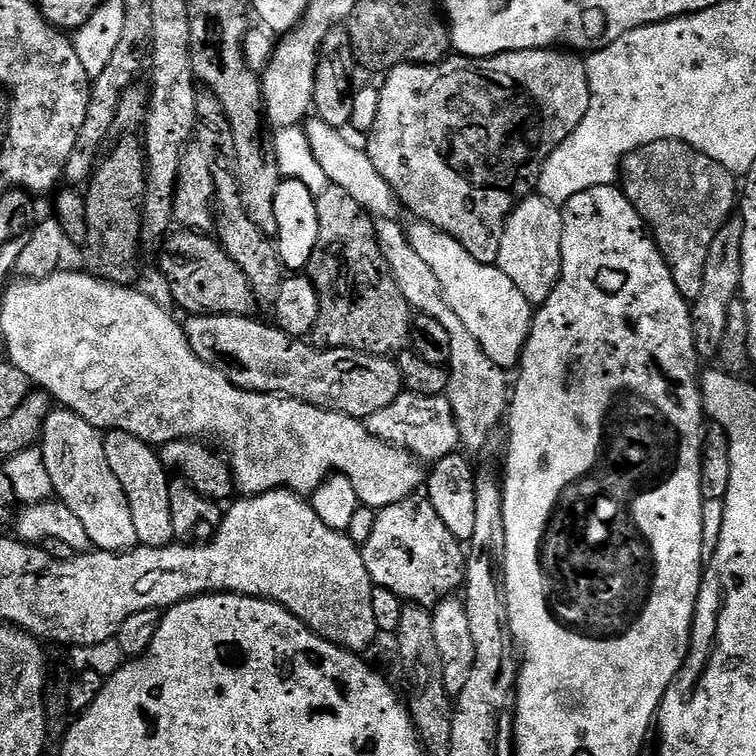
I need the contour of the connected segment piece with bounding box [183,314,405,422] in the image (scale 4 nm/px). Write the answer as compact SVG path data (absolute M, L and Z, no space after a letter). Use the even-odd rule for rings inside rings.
M192 314L183 321L184 333L194 350L194 354L198 358L202 358L202 362L206 362L206 366L214 366L214 370L221 372L234 386L238 386L247 392L265 392L268 396L286 396L289 400L301 400L303 404L318 406L319 408L326 409L328 412L353 416L355 420L361 422L367 421L370 414L378 414L378 410L386 410L386 406L390 406L390 402L394 402L400 397L401 392L405 391L402 374L399 372L399 366L395 359L387 356L371 356L365 352L355 352L349 348L325 348L321 350L315 343L294 338L290 334L283 332L281 328L275 327L271 323L268 323L269 325L263 324L262 321L256 319L252 316L206 316L203 314Z

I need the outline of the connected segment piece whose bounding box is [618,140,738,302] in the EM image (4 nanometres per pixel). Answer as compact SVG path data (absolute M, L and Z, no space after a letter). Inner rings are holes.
M681 140L650 142L624 157L620 165L619 187L644 219L684 300L691 302L698 298L710 242L714 242L714 234L737 211L736 180L726 166Z

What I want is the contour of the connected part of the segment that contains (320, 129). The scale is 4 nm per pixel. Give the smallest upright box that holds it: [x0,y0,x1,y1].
[302,118,402,220]

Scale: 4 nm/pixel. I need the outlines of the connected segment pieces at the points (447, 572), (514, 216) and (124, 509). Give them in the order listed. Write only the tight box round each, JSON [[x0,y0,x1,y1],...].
[[362,494,466,610],[496,194,563,306],[40,406,137,552]]

